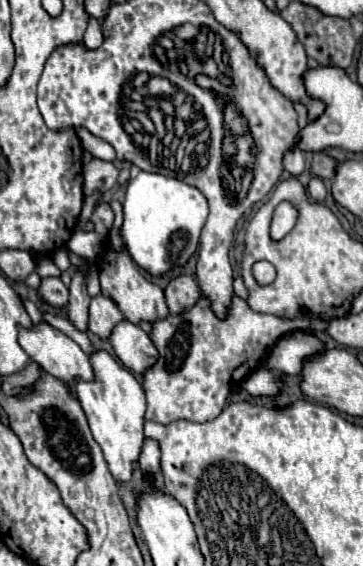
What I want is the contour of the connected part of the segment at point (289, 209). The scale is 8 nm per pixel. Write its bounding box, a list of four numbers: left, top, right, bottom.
[270,202,298,240]

